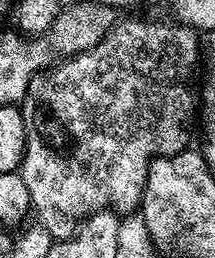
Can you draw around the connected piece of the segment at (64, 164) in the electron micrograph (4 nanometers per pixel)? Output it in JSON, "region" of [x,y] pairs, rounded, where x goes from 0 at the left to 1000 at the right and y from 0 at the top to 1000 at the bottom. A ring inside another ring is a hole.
{"region":[[[619,62],[605,78],[549,74],[474,140],[433,186],[400,202],[326,213],[228,298],[177,287],[135,318],[135,345],[88,391],[88,430],[116,492],[116,601],[98,609],[88,663],[126,721],[126,752],[149,818],[172,822],[186,880],[233,899],[251,934],[279,938],[335,922],[353,903],[363,864],[400,837],[465,814],[540,814],[586,829],[623,818],[656,787],[656,756],[674,729],[674,678],[693,667],[693,624],[721,605],[791,605],[865,578],[879,543],[879,477],[907,465],[907,326],[898,333],[898,260],[926,248],[926,140],[874,93],[828,93],[819,74],[651,78]],[[209,403],[247,419],[247,465],[228,465],[228,496],[209,496]]]}

